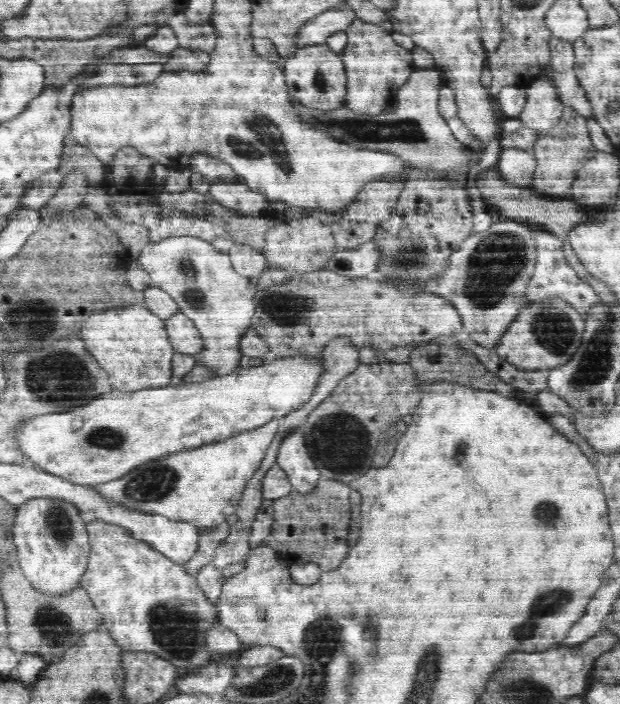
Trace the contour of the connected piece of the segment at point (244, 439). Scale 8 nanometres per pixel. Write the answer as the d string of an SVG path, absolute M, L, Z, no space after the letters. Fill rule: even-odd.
M271 420L260 428L236 435L232 440L196 448L196 452L180 452L176 456L151 461L119 479L94 487L100 494L128 508L162 514L172 520L192 524L200 530L211 529L225 523L230 514L236 514L248 480L258 470L281 421Z

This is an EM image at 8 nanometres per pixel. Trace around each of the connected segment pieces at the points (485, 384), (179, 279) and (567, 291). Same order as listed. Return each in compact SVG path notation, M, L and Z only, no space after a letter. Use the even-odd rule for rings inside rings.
M454 334L436 336L432 340L412 347L407 362L413 372L417 372L426 382L446 380L472 386L472 388L484 388L484 390L500 392L500 394L510 394L510 390L512 390L512 398L520 393L516 387L508 385L495 372L486 368L471 350L466 350L463 344L458 342Z
M168 236L162 240L151 240L140 249L138 261L148 275L152 278L152 283L156 287L165 290L180 306L180 311L187 318L190 318L199 328L203 336L203 351L198 355L198 363L207 364L213 368L216 374L230 372L239 366L241 352L239 350L240 336L244 330L250 327L251 319L254 317L256 303L254 303L254 294L256 286L248 282L231 264L228 253L219 252L212 244L203 238L190 236Z
M530 230L530 237L532 237L536 250L536 270L532 272L527 286L524 288L526 302L560 299L566 302L570 309L578 312L581 318L588 320L592 316L592 312L596 310L596 304L600 304L602 301L596 290L590 284L586 284L584 280L580 280L578 274L570 268L563 252L563 240L555 234L540 232L540 230ZM586 314L590 314L590 316L586 316Z

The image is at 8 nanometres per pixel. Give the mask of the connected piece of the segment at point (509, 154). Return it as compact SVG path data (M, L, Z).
M503 148L502 158L498 162L500 176L516 186L530 186L532 174L536 170L536 156L532 150L522 148Z

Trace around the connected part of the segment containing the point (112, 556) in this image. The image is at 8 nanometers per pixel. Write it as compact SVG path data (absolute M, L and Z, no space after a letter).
M86 518L85 530L91 546L91 558L79 586L88 591L100 613L101 622L105 622L117 643L126 651L148 651L165 657L177 668L177 676L182 676L184 670L192 670L210 661L213 652L206 649L204 638L206 630L218 620L213 618L218 612L217 607L210 605L204 597L197 578L186 573L179 563L172 562L148 544L132 538L124 528L96 518Z

